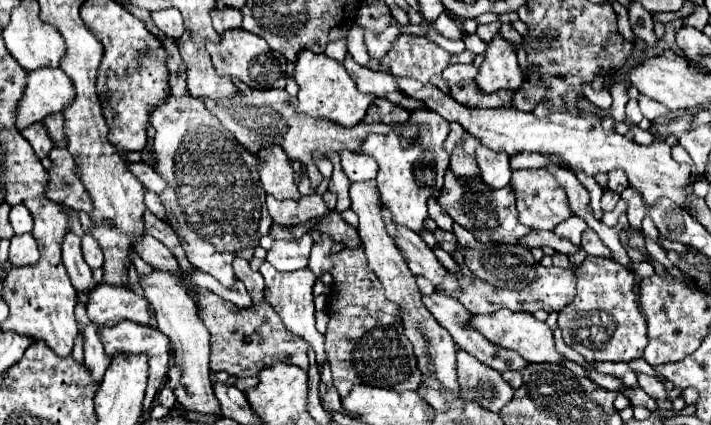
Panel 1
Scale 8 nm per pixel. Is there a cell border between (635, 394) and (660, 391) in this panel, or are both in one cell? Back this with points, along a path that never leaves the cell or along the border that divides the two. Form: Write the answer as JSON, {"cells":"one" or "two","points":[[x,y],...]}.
{"cells":"two","points":[[637,387],[642,388],[642,390],[646,392],[648,396],[650,396],[650,398],[653,398],[656,401]]}

